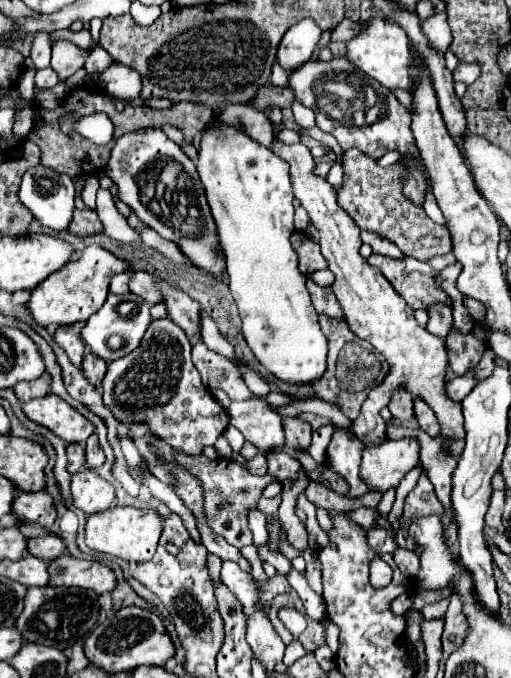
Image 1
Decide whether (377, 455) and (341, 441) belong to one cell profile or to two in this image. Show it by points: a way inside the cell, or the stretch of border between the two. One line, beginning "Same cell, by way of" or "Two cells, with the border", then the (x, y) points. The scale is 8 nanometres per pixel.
Two cells, with the border (365, 446), (360, 466), (360, 476), (363, 477), (364, 482), (368, 484), (368, 486), (371, 488), (371, 491)

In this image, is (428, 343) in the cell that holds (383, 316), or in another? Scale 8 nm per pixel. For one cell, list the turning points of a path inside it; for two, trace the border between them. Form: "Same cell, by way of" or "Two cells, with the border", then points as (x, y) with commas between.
Same cell, by way of (405, 327)

